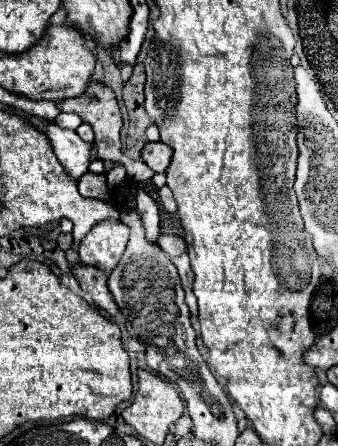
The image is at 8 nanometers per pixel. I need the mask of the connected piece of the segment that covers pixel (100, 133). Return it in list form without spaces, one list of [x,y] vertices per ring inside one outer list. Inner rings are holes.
[[[90,83],[86,87],[86,91],[78,97],[72,99],[64,99],[58,103],[58,109],[62,113],[76,113],[80,115],[80,119],[84,123],[88,123],[94,129],[94,149],[96,149],[96,157],[102,161],[112,161],[122,164],[127,172],[127,178],[135,182],[151,180],[154,172],[141,160],[128,159],[127,156],[120,151],[120,129],[122,129],[122,117],[120,117],[120,107],[116,103],[116,97],[112,93],[112,89],[104,87],[102,83]]]

